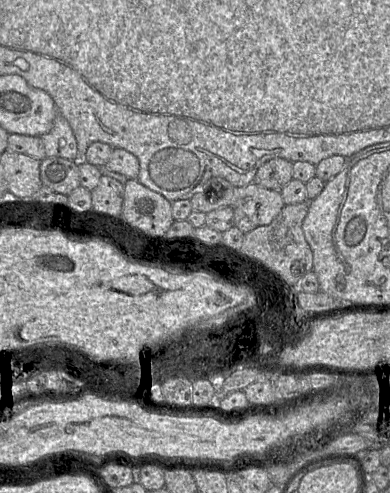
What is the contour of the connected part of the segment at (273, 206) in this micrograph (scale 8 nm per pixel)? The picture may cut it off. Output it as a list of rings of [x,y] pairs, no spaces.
[[[252,182],[235,187],[231,207],[243,211],[255,226],[264,226],[272,222],[284,205],[280,191]]]

